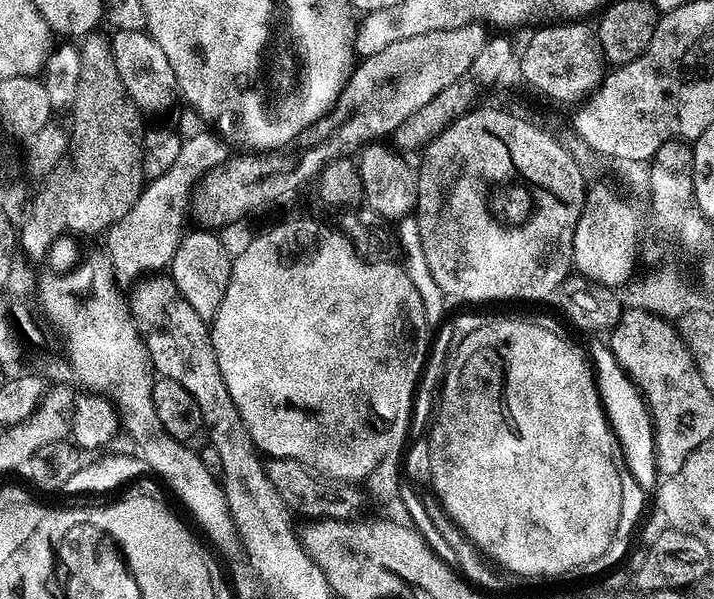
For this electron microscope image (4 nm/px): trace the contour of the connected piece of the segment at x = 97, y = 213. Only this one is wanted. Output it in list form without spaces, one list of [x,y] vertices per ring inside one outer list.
[[[101,34],[85,37],[80,44],[81,73],[78,78],[75,100],[70,106],[69,150],[66,160],[56,165],[56,174],[47,178],[42,194],[36,204],[28,204],[26,214],[18,224],[17,243],[20,250],[32,260],[43,261],[53,244],[65,236],[103,235],[117,224],[133,208],[146,183],[141,158],[144,153],[142,126],[143,115],[135,103],[125,94],[125,87],[118,77],[117,67],[113,65],[111,41]]]

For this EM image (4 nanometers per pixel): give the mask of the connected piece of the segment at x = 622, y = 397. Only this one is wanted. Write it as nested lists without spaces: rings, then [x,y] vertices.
[[[607,343],[596,344],[590,352],[590,364],[594,369],[596,389],[600,391],[600,402],[604,406],[604,415],[614,433],[615,443],[625,455],[625,464],[640,487],[652,490],[657,487],[656,443],[652,437],[652,418],[640,389],[632,383],[632,379],[624,373],[619,362],[614,358],[611,347]]]

